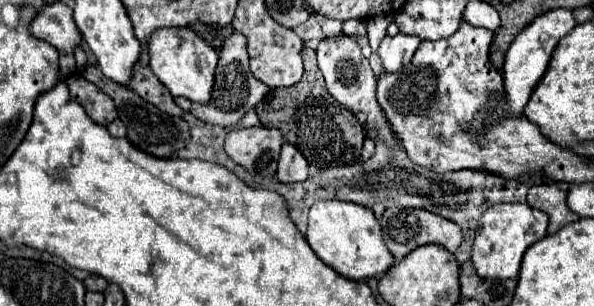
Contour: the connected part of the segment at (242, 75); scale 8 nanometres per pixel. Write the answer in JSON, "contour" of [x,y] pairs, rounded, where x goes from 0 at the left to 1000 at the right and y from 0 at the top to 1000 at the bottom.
{"contour":[[[394,101],[370,160],[370,193],[367,193],[367,219],[364,219],[364,252],[360,252],[360,291],[357,291],[357,330],[350,330],[350,343],[323,337],[320,363],[333,389],[350,395],[357,408],[397,408],[414,376],[414,363],[428,356],[441,330],[441,317],[448,304],[451,304],[451,278],[444,278],[441,265],[431,265],[431,252],[424,252],[421,193],[418,193],[418,167],[414,167],[414,121]]]}

